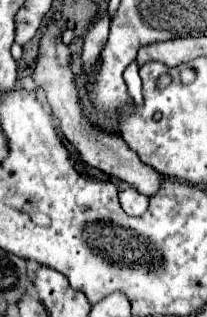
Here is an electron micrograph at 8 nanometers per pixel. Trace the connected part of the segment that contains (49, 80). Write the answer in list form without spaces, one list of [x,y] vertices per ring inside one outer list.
[[[52,24],[46,30],[46,34],[40,40],[42,58],[38,60],[38,66],[36,66],[34,74],[32,74],[32,78],[38,82],[38,86],[46,92],[46,100],[48,100],[48,104],[52,108],[52,114],[58,118],[62,134],[80,152],[80,156],[82,156],[82,160],[86,164],[106,172],[108,176],[116,176],[116,178],[128,182],[130,186],[134,186],[144,196],[156,194],[164,176],[158,174],[154,168],[142,164],[140,158],[136,158],[136,154],[126,146],[126,142],[122,138],[116,138],[116,136],[100,132],[98,128],[92,128],[92,124],[82,114],[82,106],[78,102],[78,94],[76,94],[72,70],[70,70],[70,50],[60,40],[62,30],[64,30],[64,26],[58,26],[58,24]]]

